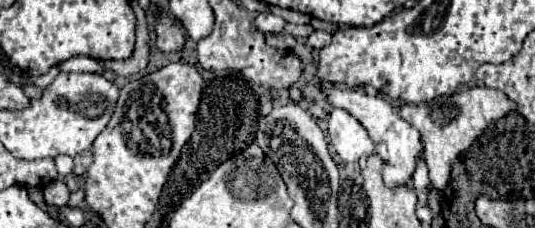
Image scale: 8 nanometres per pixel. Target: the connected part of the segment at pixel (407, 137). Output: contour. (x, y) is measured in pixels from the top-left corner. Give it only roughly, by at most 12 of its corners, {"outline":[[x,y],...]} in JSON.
{"outline":[[320,83],[330,107],[364,125],[386,185],[406,185],[420,133],[380,95]]}

